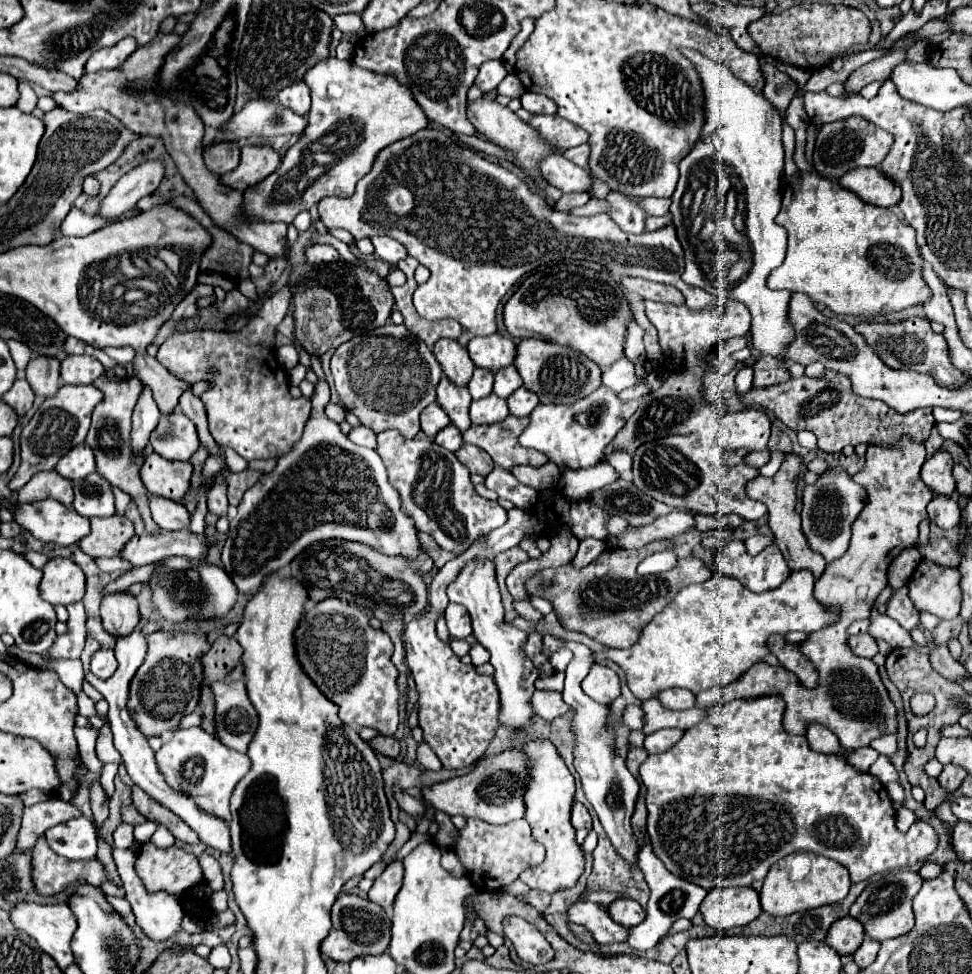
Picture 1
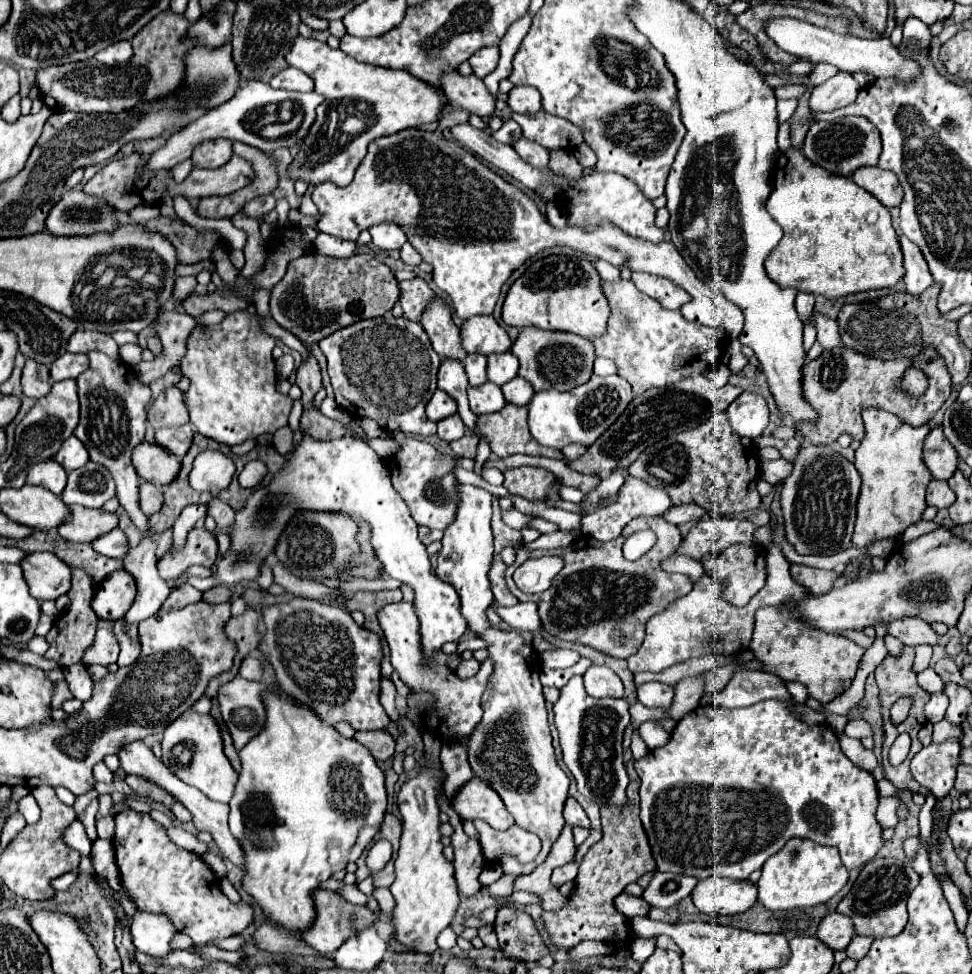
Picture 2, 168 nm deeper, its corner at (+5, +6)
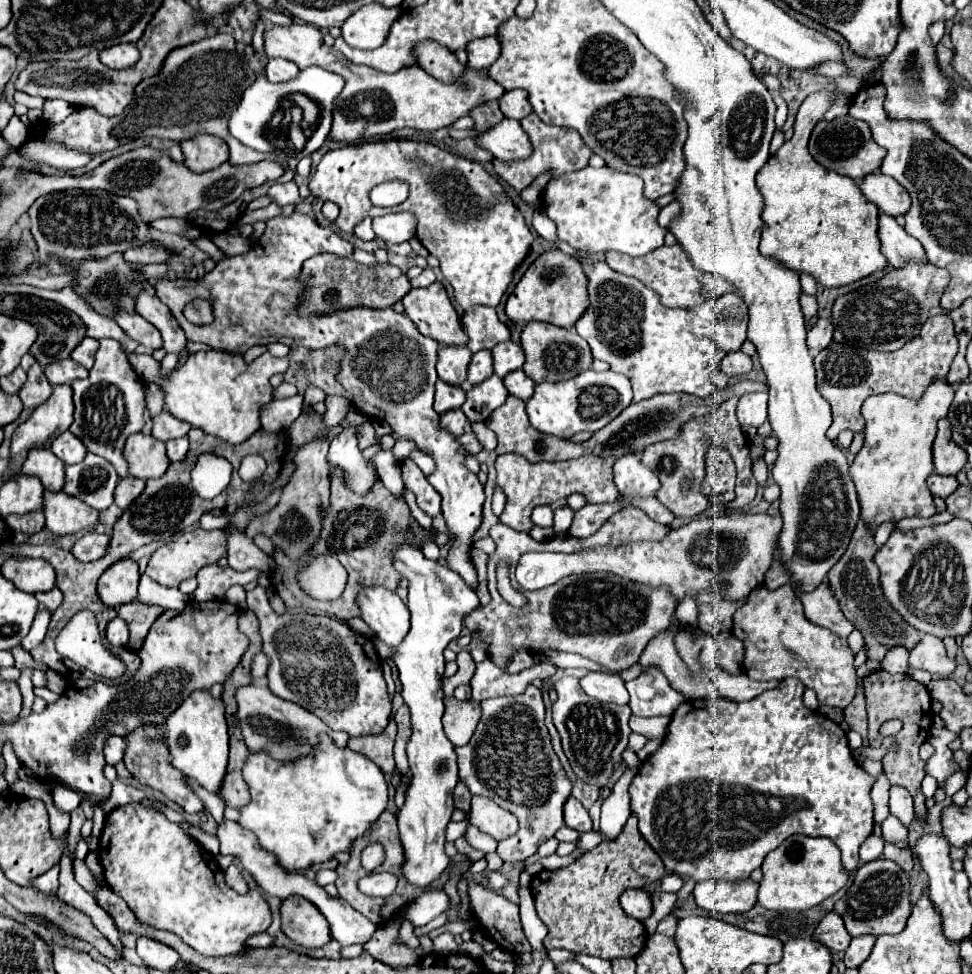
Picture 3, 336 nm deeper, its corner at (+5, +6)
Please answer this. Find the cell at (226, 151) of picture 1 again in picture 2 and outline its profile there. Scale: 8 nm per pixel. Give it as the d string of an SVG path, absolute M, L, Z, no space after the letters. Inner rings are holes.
M218 138L198 144L192 152L192 162L196 168L220 168L232 158L232 142Z

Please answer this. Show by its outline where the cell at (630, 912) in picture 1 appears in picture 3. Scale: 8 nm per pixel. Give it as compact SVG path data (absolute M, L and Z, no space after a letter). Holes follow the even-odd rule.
M626 890L622 896L620 896L620 906L624 908L624 912L636 920L646 920L650 914L652 914L652 898L646 890Z

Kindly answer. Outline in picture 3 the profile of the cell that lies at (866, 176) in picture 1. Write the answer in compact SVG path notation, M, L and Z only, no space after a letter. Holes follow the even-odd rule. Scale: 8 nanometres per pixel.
M882 172L866 176L860 182L860 190L870 202L874 202L882 212L890 216L904 216L912 202L908 192L894 178L884 176Z

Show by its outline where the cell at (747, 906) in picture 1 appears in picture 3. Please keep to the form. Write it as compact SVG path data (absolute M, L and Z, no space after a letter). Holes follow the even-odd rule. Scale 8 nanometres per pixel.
M708 880L708 882L698 882L692 894L696 906L708 912L742 914L756 904L758 884L752 880L736 880L736 882Z

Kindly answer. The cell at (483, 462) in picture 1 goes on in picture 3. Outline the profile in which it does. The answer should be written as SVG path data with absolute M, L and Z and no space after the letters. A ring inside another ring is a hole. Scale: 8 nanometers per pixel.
M468 428L468 432L464 432L464 436L460 436L458 438L458 442L470 452L470 454L478 454L480 450L482 450L482 444L476 440L476 436L474 436L474 432Z

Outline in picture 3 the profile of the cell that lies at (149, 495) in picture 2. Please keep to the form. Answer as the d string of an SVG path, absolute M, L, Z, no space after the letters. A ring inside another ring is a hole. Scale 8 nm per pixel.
M132 476L120 478L116 484L116 492L114 492L114 504L122 510L128 508L140 496L144 486L146 486L146 482L140 478L132 478Z

